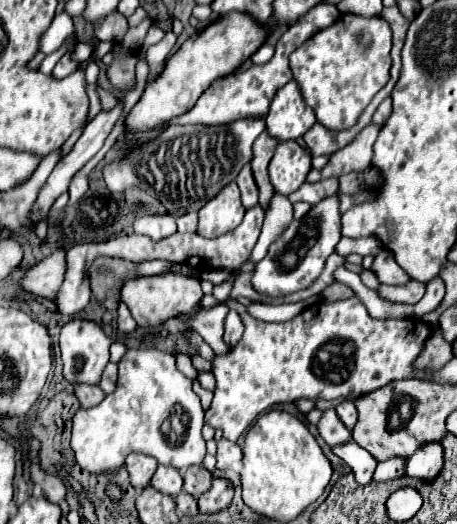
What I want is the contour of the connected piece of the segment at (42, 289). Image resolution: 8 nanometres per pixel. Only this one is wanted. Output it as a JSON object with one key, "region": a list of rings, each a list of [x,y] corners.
{"region":[[[58,248],[42,262],[38,262],[32,270],[26,272],[22,286],[26,288],[26,292],[34,296],[54,300],[56,292],[60,290],[60,284],[64,282],[64,272],[66,272],[66,250]]]}

